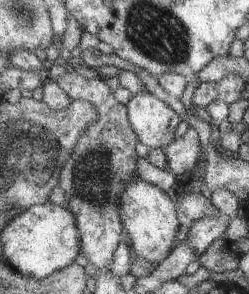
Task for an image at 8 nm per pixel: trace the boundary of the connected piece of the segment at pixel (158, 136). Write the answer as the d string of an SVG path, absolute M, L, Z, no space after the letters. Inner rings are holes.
M141 89L133 94L126 107L129 109L130 124L145 146L163 149L174 142L175 130L183 117L170 105Z

